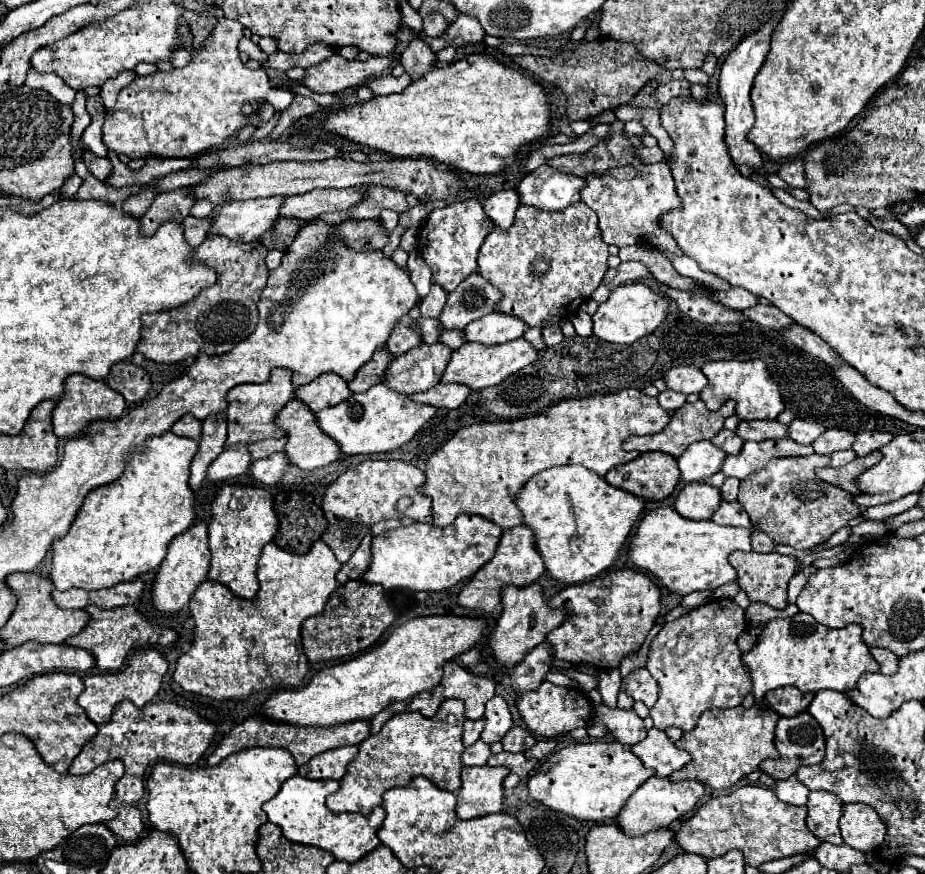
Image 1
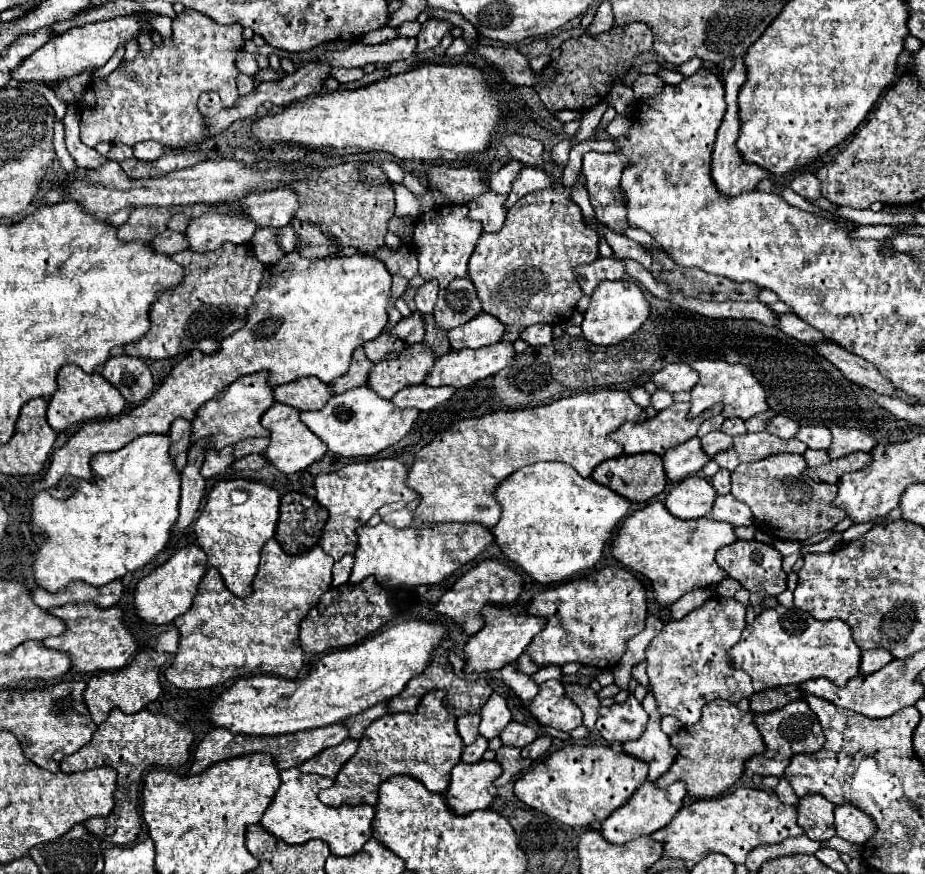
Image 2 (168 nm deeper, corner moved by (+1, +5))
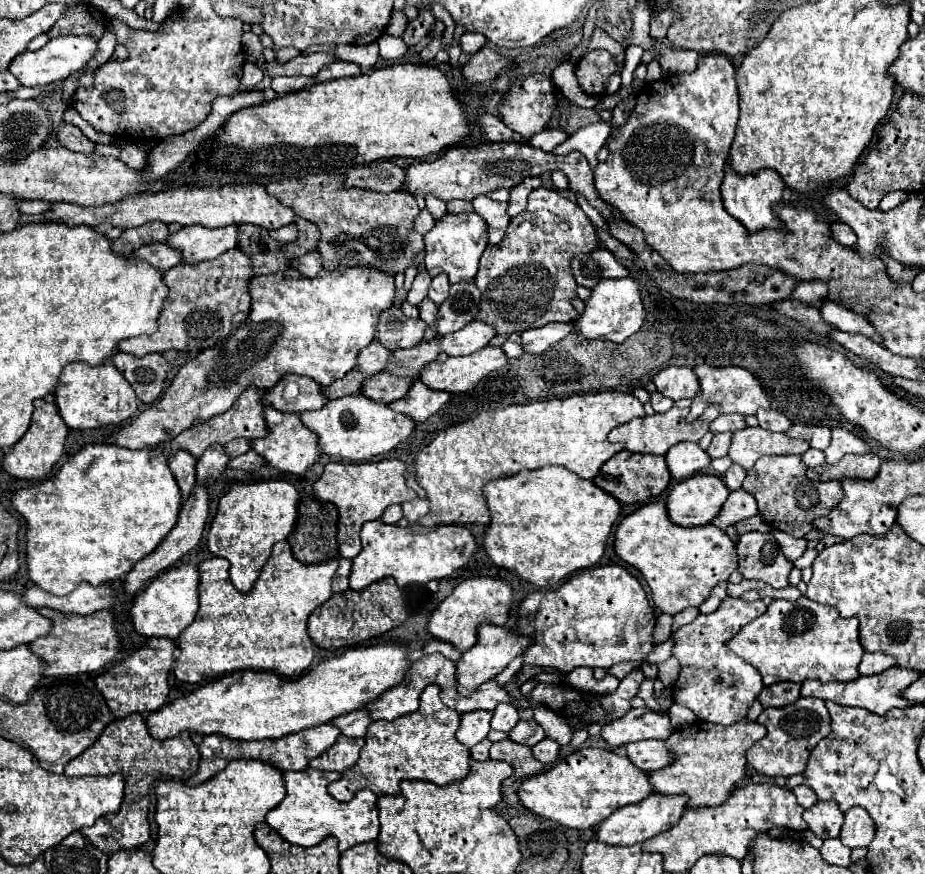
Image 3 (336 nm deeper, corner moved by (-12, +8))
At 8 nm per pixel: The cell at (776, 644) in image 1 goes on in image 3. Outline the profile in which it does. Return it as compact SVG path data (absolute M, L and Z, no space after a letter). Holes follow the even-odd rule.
M805 596L797 602L773 600L763 616L743 626L739 634L727 642L727 648L761 672L765 688L759 694L759 702L765 708L781 708L797 702L801 684L795 682L809 678L821 682L851 682L859 678L859 662L865 654L859 642L857 618L841 618L835 608L815 604Z

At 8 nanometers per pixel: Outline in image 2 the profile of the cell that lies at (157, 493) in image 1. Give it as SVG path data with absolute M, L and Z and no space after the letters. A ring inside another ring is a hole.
M142 435L118 451L94 455L90 459L92 481L74 477L62 481L62 487L70 485L70 497L56 499L46 491L34 495L30 505L30 525L32 539L36 543L36 551L32 553L32 571L38 587L48 593L64 591L72 581L84 581L100 587L144 567L166 547L174 521L178 519L180 503L180 475L174 473L174 461L170 461L168 451L168 435Z

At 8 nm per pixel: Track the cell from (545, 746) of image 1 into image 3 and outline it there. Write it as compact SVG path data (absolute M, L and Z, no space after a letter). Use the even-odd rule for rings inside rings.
M545 738L543 742L533 746L533 756L543 764L553 764L559 756L559 744L551 738Z

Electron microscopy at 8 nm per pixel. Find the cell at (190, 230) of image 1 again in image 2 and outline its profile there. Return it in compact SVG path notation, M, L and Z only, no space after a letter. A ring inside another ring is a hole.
M164 231L160 233L152 243L150 247L156 251L156 253L162 253L162 255L174 255L174 253L180 253L188 247L188 241L184 237L184 233L172 233L172 231Z

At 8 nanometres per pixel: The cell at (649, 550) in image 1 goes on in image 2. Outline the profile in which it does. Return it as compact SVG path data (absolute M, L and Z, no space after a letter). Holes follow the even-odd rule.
M652 501L644 509L634 511L624 519L618 533L612 539L612 557L628 569L646 577L654 591L654 601L660 609L668 609L674 601L692 589L708 587L726 577L718 567L714 555L720 547L736 541L734 527L706 517L694 521L678 521L666 513L660 501Z

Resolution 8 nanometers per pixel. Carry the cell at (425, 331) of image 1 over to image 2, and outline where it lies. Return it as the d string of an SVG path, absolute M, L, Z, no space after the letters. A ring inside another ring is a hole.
M414 311L410 317L400 319L392 329L388 329L390 335L402 339L404 343L422 343L424 339L424 321L418 311Z

